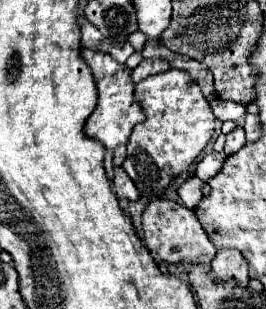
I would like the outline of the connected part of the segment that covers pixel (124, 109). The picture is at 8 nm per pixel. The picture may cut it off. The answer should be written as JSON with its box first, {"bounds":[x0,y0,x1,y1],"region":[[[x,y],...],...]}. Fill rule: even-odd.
{"bounds":[81,50,145,200],"region":[[[81,50],[81,58],[85,60],[85,64],[91,68],[95,84],[97,84],[97,106],[93,110],[93,114],[87,118],[85,122],[85,134],[93,140],[99,140],[107,150],[113,152],[113,164],[115,164],[115,178],[113,178],[113,186],[115,186],[115,194],[117,198],[127,198],[127,200],[137,200],[139,192],[135,188],[135,184],[131,182],[131,178],[127,176],[127,172],[121,168],[123,160],[125,160],[125,146],[127,146],[127,138],[131,134],[131,130],[145,120],[143,110],[139,108],[139,104],[135,104],[133,100],[133,90],[135,86],[131,84],[131,76],[127,66],[117,64],[111,56],[101,54],[101,52],[93,52],[93,50]]]}

